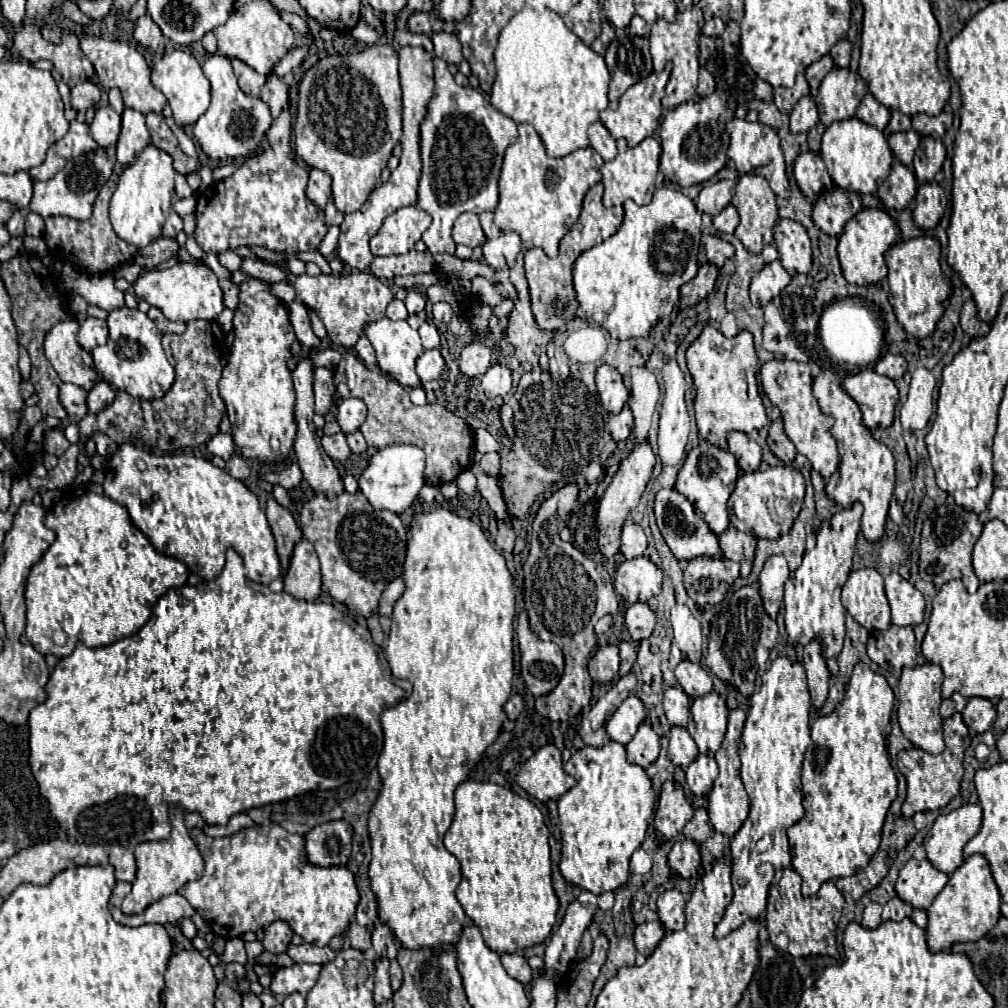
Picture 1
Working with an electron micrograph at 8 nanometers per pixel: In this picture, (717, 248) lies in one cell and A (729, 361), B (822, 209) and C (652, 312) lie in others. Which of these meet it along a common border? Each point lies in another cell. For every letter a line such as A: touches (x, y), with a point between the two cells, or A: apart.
A: apart
B: apart
C: touches (698, 248)

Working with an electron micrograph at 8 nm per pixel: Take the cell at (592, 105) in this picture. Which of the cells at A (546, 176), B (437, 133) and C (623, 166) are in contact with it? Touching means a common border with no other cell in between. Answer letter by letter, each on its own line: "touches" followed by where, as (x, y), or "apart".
A: touches (544, 144)
B: touches (500, 111)
C: apart

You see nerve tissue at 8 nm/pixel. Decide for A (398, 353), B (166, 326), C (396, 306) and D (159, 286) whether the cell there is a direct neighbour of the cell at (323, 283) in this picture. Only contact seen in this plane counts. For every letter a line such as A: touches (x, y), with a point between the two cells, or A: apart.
A: touches (371, 323)
B: apart
C: touches (386, 307)
D: apart

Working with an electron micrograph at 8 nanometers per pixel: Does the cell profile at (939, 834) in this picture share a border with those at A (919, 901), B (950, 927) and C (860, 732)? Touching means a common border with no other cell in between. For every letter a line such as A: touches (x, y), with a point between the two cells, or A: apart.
A: touches (937, 867)
B: touches (957, 867)
C: apart

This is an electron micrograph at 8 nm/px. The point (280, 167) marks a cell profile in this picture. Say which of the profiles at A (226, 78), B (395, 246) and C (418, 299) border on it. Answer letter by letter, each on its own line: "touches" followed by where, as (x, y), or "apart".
A: touches (251, 155)
B: apart
C: apart

